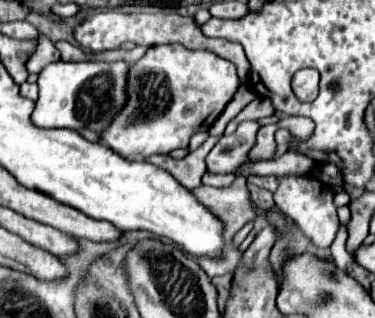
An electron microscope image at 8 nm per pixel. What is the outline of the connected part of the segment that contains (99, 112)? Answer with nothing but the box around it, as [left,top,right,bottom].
[31,63,127,131]

